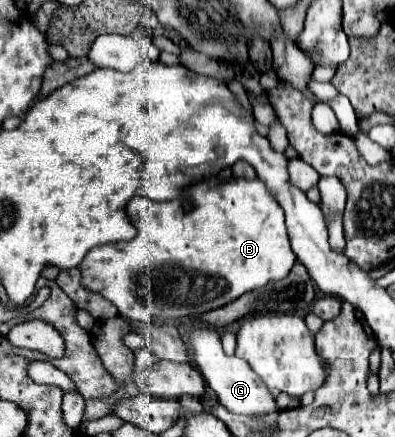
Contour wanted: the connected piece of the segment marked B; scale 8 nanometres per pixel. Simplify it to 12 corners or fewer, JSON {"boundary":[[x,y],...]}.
{"boundary":[[259,177],[133,197],[85,287],[123,317],[203,315],[297,261]]}

